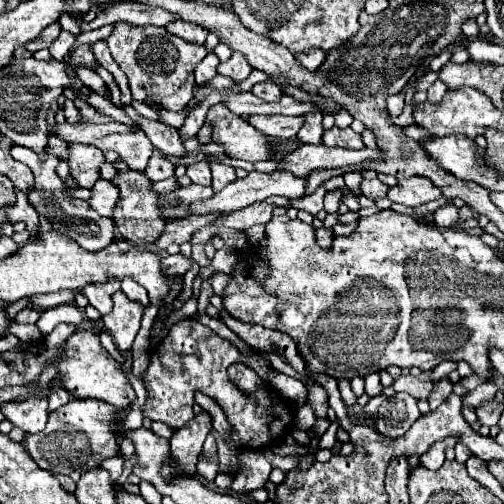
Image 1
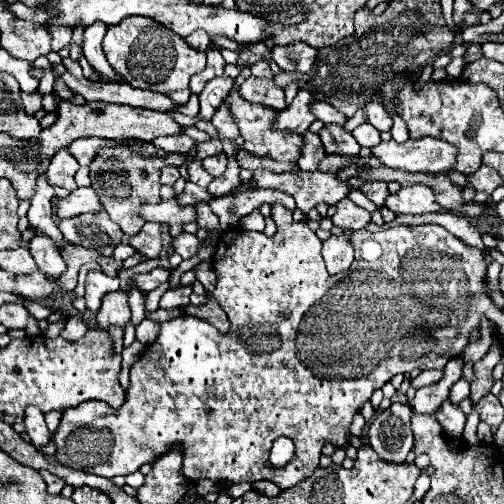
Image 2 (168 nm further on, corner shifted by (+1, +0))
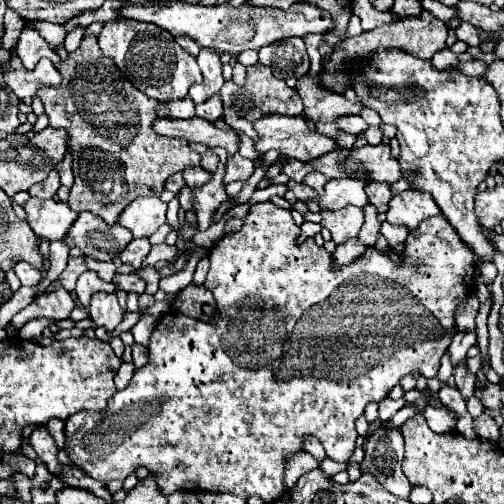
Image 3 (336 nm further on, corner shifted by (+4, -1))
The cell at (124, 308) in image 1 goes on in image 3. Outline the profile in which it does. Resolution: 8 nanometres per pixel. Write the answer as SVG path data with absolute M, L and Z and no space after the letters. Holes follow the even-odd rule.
M97 292L91 298L89 314L91 314L91 320L97 326L103 326L109 332L123 320L123 310L119 308L117 296L115 294L107 294L107 292Z

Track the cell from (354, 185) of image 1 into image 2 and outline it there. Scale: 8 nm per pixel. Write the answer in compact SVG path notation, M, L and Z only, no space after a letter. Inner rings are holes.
M352 189L352 191L348 193L348 197L350 197L356 205L364 207L364 209L366 209L366 211L370 211L370 213L376 209L376 205L374 205L374 203L372 203L372 201L370 201L370 199L360 191L360 189Z

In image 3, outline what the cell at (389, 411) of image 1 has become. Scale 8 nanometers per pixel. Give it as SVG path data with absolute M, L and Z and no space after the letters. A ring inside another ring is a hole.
M379 424L367 438L365 458L359 464L363 474L371 474L387 492L409 498L411 484L401 470L403 462L403 436L399 430L387 430Z

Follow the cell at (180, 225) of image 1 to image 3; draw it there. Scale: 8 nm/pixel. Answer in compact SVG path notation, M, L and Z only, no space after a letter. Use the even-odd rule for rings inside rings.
M139 238L139 240L131 240L127 244L127 248L121 252L121 262L123 264L129 264L133 270L139 270L141 268L141 262L143 258L149 254L151 250L151 244L147 238Z

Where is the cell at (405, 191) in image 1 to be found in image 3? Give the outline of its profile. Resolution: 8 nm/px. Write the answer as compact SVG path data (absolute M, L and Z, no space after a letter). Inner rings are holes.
M407 190L403 194L393 196L393 200L389 202L387 220L395 226L405 226L409 232L413 232L413 228L417 228L425 218L437 214L441 214L441 210L429 194Z

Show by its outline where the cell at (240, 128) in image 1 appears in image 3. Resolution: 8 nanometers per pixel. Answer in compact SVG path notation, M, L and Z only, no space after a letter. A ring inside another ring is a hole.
M271 114L255 120L253 126L261 136L261 140L255 142L255 148L263 154L269 150L279 150L289 158L311 162L327 152L341 150L333 138L309 130L303 116Z

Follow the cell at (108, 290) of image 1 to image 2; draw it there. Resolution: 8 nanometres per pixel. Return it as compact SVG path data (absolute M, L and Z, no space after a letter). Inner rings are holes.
M88 271L88 279L86 279L86 305L92 313L96 313L100 309L102 297L110 291L118 291L120 289L120 281L118 277L108 277L102 271Z

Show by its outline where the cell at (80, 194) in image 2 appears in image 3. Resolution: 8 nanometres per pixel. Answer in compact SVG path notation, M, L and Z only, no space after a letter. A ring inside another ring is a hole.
M29 198L23 210L27 212L31 230L47 240L61 240L77 218L77 212L73 212L67 202L55 200Z

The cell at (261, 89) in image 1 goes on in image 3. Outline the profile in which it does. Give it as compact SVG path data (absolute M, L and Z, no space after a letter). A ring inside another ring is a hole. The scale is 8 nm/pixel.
M263 64L247 66L247 82L243 86L237 86L235 82L227 80L221 88L221 100L223 100L223 120L229 128L247 134L251 140L257 140L257 132L253 128L253 120L257 116L267 116L269 112L277 114L303 114L303 102L299 94L285 84L285 80L275 78L269 68Z

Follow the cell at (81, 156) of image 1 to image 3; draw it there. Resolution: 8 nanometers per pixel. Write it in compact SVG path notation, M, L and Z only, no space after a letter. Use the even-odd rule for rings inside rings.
M51 170L49 176L47 176L43 182L35 184L33 188L29 188L29 194L35 196L35 198L41 198L41 200L49 200L49 198L55 196L55 192L57 192L59 186L61 186L61 182L59 182L59 174L57 174L55 170Z

